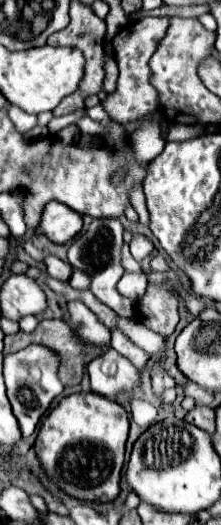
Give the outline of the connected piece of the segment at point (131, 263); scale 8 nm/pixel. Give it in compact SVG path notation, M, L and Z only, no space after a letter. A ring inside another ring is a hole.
M129 244L123 246L123 268L125 268L127 272L141 272L139 262L137 262L137 260L131 256L131 252L129 252Z

